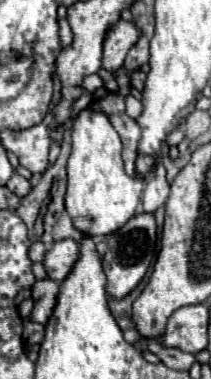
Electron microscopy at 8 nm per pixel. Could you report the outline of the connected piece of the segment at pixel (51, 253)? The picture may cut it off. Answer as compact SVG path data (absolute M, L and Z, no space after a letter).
M60 240L60 242L54 242L52 248L44 254L44 270L46 270L46 276L50 280L56 280L56 282L62 282L68 272L72 270L74 262L78 260L78 252L80 252L80 246L76 240Z

